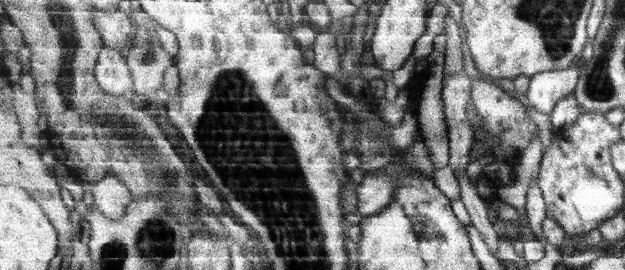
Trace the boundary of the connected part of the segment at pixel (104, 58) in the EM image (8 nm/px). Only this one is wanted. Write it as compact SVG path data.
M105 47L99 56L97 67L95 68L98 84L104 92L109 95L122 96L128 89L134 90L133 75L129 69L129 64L126 63L126 53Z

